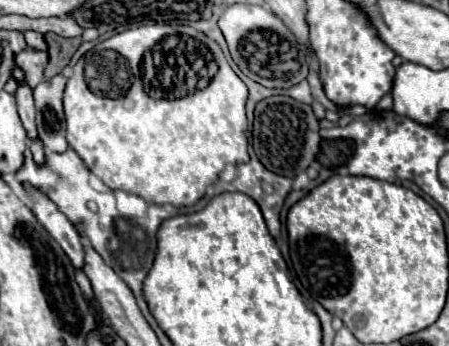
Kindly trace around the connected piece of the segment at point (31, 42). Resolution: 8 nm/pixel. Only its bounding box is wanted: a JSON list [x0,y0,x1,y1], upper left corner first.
[24,31,46,49]

